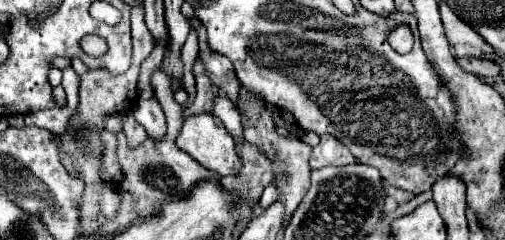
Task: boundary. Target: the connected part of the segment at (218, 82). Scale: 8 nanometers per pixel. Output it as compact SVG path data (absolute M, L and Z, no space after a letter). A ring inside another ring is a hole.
M190 19L192 27L198 31L198 39L200 39L200 59L206 63L206 73L210 75L212 83L228 97L232 99L232 103L236 103L238 99L238 89L240 89L240 81L234 73L232 63L224 57L218 55L216 51L212 51L208 47L208 39L206 39L206 29L202 27L202 23L198 23L198 19Z

